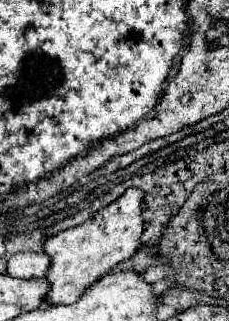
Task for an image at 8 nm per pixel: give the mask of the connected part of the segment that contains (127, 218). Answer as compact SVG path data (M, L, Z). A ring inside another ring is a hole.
M127 189L115 203L101 209L87 223L61 231L45 241L43 249L51 257L51 267L47 273L51 291L47 295L47 303L75 303L93 281L107 275L115 265L137 253L141 247L141 233L145 229L145 219L141 215L143 197L145 193L141 193L141 189Z

